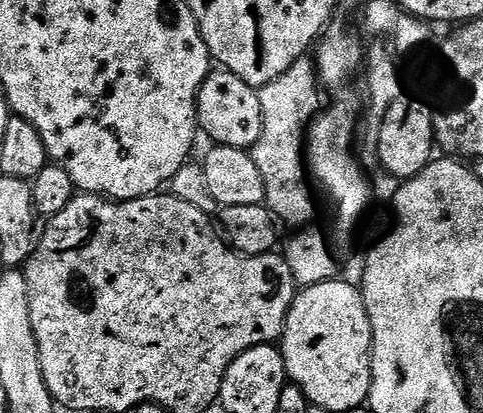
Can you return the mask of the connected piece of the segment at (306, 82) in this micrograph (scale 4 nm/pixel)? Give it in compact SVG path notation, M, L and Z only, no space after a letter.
M302 58L287 70L287 74L279 75L279 78L269 82L259 89L261 98L261 137L254 142L251 155L262 175L263 186L265 187L265 200L268 207L274 213L297 212L301 208L301 216L305 222L313 216L313 200L305 189L307 181L307 169L303 163L303 149L307 143L307 129L314 116L318 115L317 88L319 89L319 77L314 61L309 58Z

